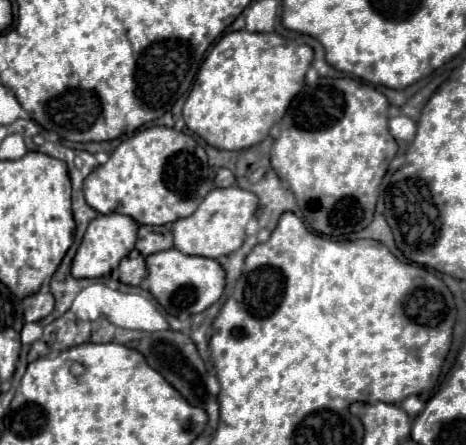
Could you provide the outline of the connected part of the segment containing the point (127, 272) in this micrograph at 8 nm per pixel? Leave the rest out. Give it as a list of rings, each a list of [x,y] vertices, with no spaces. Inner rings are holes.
[[[133,250],[129,252],[129,256],[125,256],[119,264],[119,280],[123,284],[129,284],[129,286],[139,286],[141,280],[147,276],[147,268],[145,268],[145,258]]]

